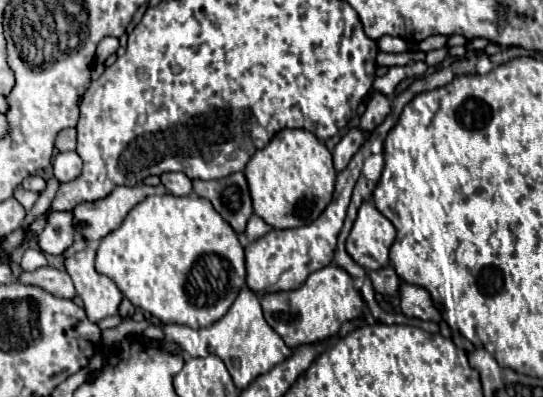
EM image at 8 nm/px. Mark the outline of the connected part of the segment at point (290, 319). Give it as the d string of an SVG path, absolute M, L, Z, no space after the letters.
M328 265L320 271L310 273L310 277L300 289L264 295L260 303L268 325L292 349L300 345L322 343L330 337L336 337L344 323L358 319L366 309L364 299L356 291L350 275L346 275L346 271L342 271L342 267L336 267L336 265Z

